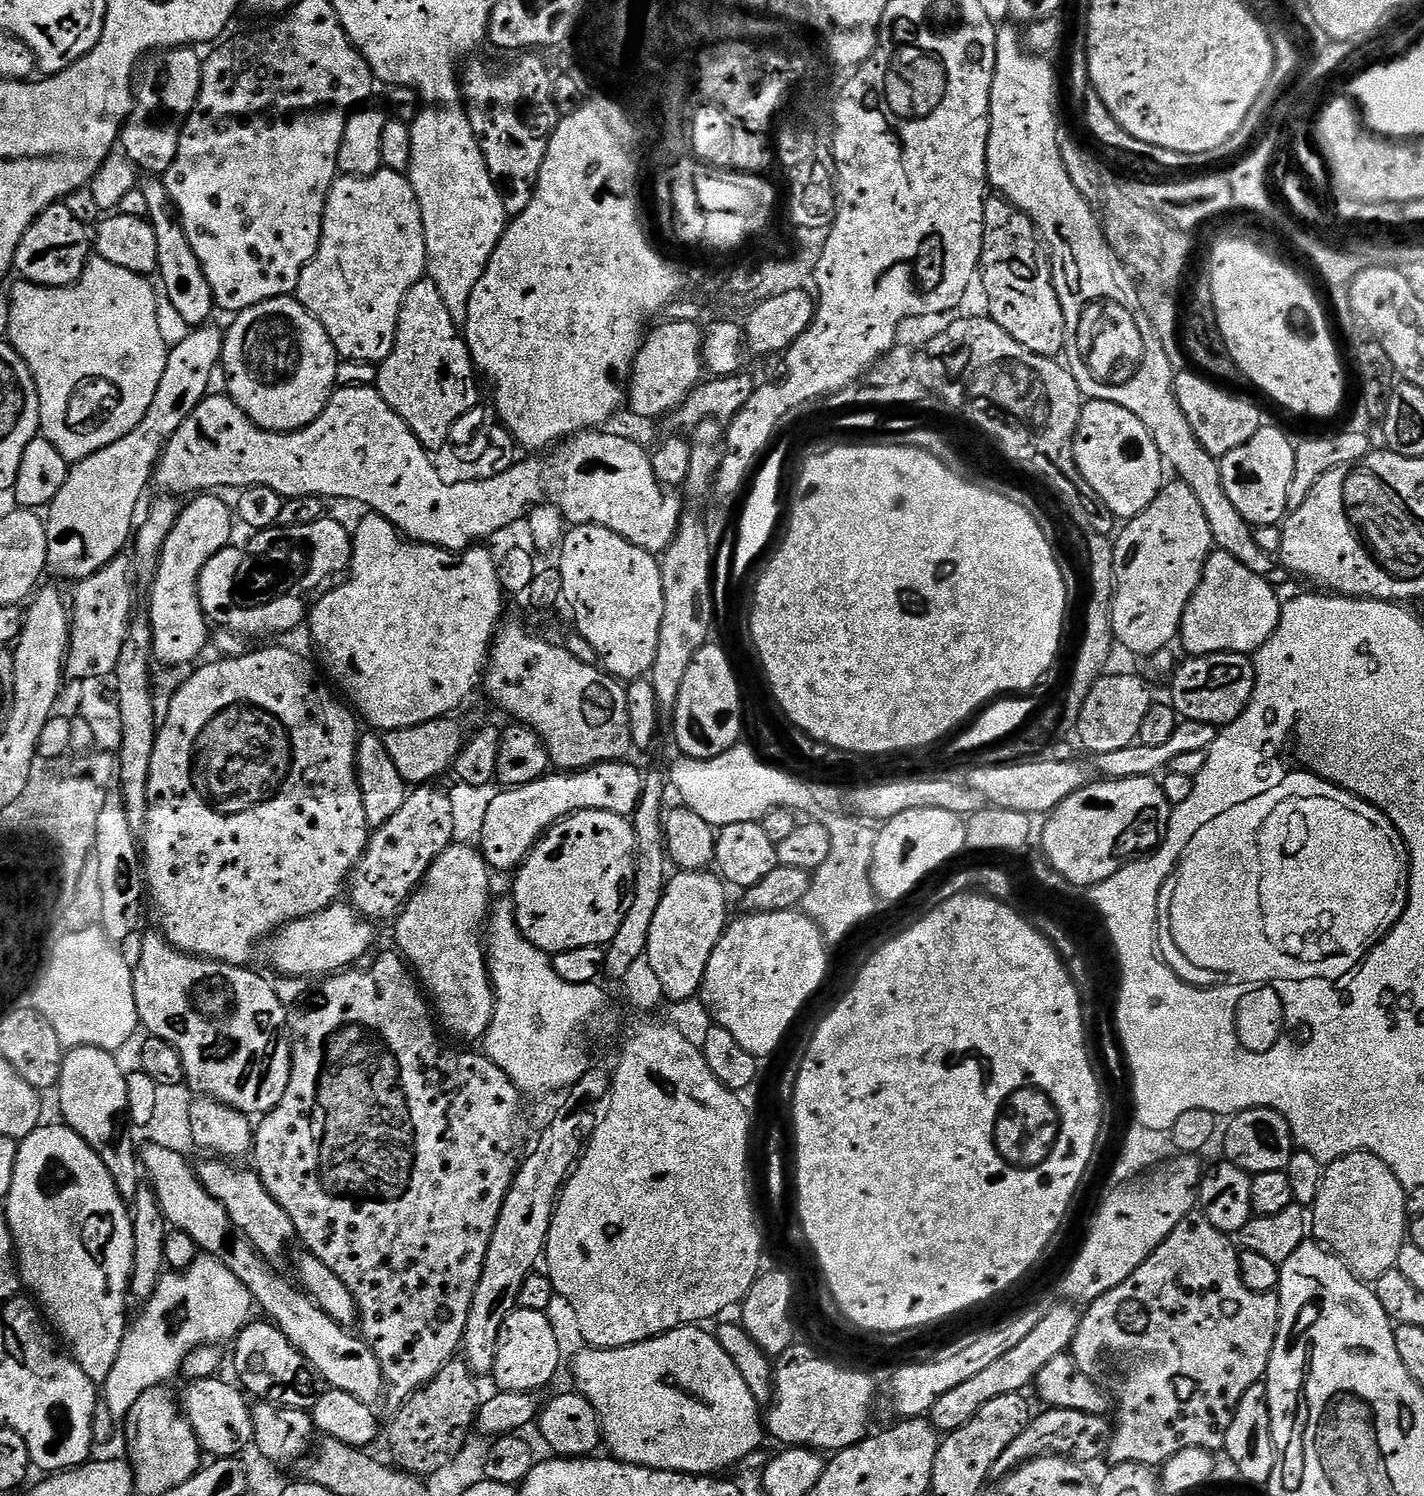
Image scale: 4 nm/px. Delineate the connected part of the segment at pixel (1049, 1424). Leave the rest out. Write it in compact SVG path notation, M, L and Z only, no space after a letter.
M1049 1407L1044 1413L1033 1415L1032 1421L1014 1438L1010 1450L1002 1453L1002 1458L994 1462L992 1476L1003 1478L1009 1472L1026 1463L1027 1460L1037 1460L1039 1456L1075 1457L1077 1461L1096 1460L1107 1457L1108 1443L1112 1440L1112 1428L1103 1415L1086 1413L1082 1410L1058 1409Z

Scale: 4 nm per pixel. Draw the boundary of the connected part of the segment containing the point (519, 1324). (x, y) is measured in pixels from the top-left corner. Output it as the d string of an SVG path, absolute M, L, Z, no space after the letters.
M517 1306L502 1322L502 1334L498 1334L498 1358L494 1358L494 1370L491 1379L496 1379L495 1387L501 1392L530 1392L539 1393L556 1376L560 1368L560 1340L556 1337L556 1328L548 1321L549 1317L543 1312L526 1310Z

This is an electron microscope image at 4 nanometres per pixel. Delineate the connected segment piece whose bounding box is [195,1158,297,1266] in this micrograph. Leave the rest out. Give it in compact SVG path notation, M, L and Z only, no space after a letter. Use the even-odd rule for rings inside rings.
M204 1158L201 1164L195 1165L198 1178L202 1186L216 1201L230 1214L230 1222L247 1240L256 1248L257 1252L268 1261L269 1264L279 1265L284 1251L288 1248L291 1240L297 1239L294 1230L294 1222L290 1222L290 1214L274 1202L270 1190L262 1182L262 1178L251 1167L235 1168L235 1163L224 1158Z

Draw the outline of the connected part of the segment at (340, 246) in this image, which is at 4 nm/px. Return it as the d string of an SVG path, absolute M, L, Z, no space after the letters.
M381 167L369 176L341 175L334 183L324 207L324 225L314 258L302 270L294 296L326 330L337 353L346 360L379 365L396 341L400 307L414 282L425 279L428 259L418 194L403 172Z

